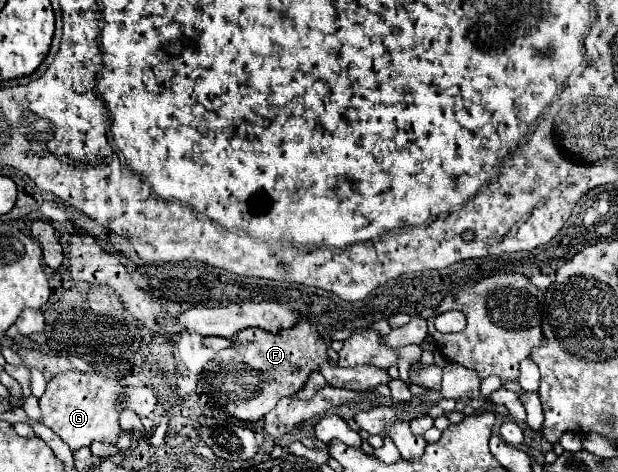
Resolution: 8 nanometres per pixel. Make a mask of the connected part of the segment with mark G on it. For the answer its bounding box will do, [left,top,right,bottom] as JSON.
[40,361,128,451]

